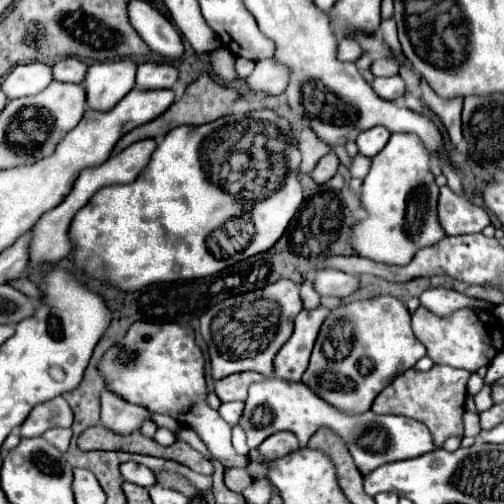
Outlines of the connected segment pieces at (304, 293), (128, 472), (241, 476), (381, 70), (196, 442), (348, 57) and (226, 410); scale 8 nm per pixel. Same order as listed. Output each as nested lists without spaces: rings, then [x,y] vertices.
[[[308,278],[302,282],[300,296],[302,296],[304,308],[316,308],[316,306],[320,306],[320,294],[314,290],[314,284],[312,284],[312,280],[308,280]]]
[[[124,462],[124,464],[120,466],[120,474],[122,474],[122,478],[124,478],[126,482],[132,482],[132,484],[138,484],[138,486],[144,486],[144,488],[156,484],[152,470],[146,468],[146,466],[142,466],[142,464]]]
[[[232,468],[232,470],[226,470],[224,472],[224,484],[232,492],[242,492],[246,486],[252,484],[252,478],[248,476],[248,472],[242,472],[238,468]]]
[[[382,56],[382,58],[378,58],[378,60],[374,60],[372,62],[372,74],[374,76],[396,76],[398,74],[398,64],[396,64],[396,60],[394,58],[390,58],[390,56]]]
[[[180,426],[180,428],[176,430],[176,440],[182,440],[182,442],[190,444],[194,450],[202,452],[206,458],[212,458],[212,456],[210,456],[210,452],[208,452],[208,448],[204,446],[204,442],[200,440],[200,436],[198,436],[192,428],[188,428],[188,426]]]
[[[342,38],[338,44],[338,58],[342,62],[356,62],[360,56],[364,54],[364,50],[360,48],[360,44],[352,38]]]
[[[228,402],[228,404],[222,404],[222,406],[218,408],[218,412],[220,412],[220,416],[222,416],[228,424],[238,424],[240,414],[242,414],[242,408],[244,408],[242,402]]]

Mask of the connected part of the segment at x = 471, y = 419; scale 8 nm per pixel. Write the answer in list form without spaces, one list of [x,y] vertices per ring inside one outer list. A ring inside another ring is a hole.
[[[466,410],[464,412],[464,436],[478,436],[480,432],[480,418],[476,412]]]

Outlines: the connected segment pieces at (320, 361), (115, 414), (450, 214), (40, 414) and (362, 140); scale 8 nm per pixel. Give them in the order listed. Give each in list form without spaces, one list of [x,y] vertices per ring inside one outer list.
[[[378,296],[374,300],[350,302],[332,312],[322,324],[302,382],[336,410],[358,414],[370,408],[378,392],[394,376],[412,368],[422,356],[426,356],[426,348],[412,334],[410,312],[400,300]]]
[[[108,388],[102,390],[100,404],[100,422],[112,432],[134,432],[146,418],[150,418],[148,410],[144,410],[142,406],[132,406]]]
[[[448,186],[440,188],[438,220],[448,236],[476,234],[490,224],[490,218],[482,208],[474,206],[468,198],[456,196]]]
[[[56,396],[44,404],[38,404],[22,424],[20,436],[32,438],[42,436],[50,428],[70,428],[72,426],[72,410],[62,396]]]
[[[370,128],[366,132],[362,132],[358,138],[356,138],[356,144],[358,144],[358,152],[362,156],[376,156],[388,142],[390,138],[390,132],[386,132],[386,128]]]

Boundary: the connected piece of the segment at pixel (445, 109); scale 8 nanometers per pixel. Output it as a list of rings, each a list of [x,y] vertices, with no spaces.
[[[420,78],[420,86],[422,86],[422,100],[426,102],[426,106],[436,112],[440,116],[440,120],[444,122],[452,144],[458,144],[462,138],[462,128],[460,128],[460,112],[462,112],[462,98],[442,98],[436,96],[436,92],[430,88],[430,84]]]

